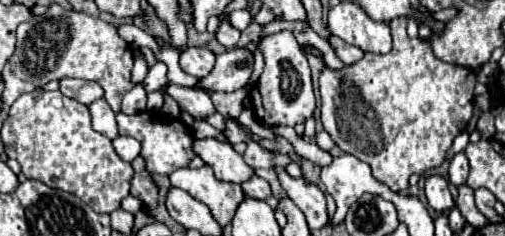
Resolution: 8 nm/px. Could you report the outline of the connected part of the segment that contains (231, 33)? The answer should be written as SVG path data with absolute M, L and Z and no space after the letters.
M224 18L224 22L220 24L220 30L216 32L216 38L218 38L218 42L220 42L222 46L226 46L226 48L234 48L234 46L238 44L240 30L236 30L236 28L228 22L228 18Z

